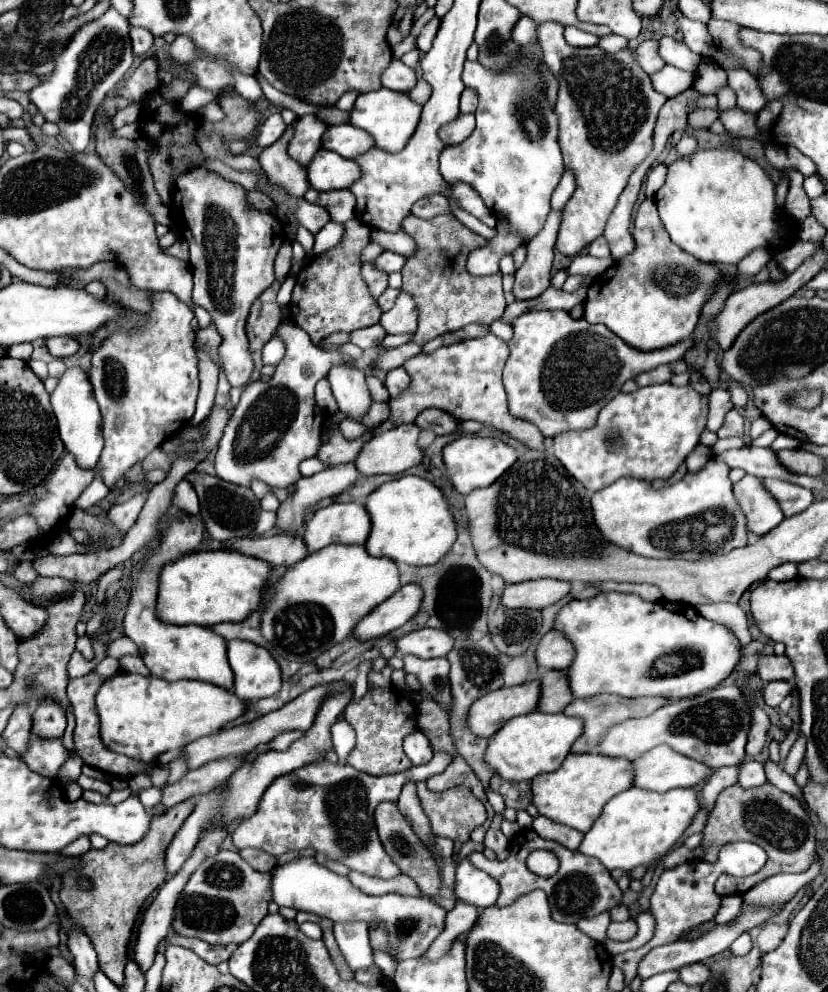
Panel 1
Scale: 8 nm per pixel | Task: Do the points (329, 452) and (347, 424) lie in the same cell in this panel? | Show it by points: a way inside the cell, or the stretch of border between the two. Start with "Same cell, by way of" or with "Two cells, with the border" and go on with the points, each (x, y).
Two cells, with the border (339, 424), (340, 431), (346, 439), (358, 438), (362, 435), (365, 435), (366, 433), (372, 432)

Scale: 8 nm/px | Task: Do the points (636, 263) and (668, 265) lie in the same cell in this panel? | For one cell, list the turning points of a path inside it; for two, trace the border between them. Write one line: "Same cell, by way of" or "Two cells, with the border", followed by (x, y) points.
Same cell, by way of (652, 259)

